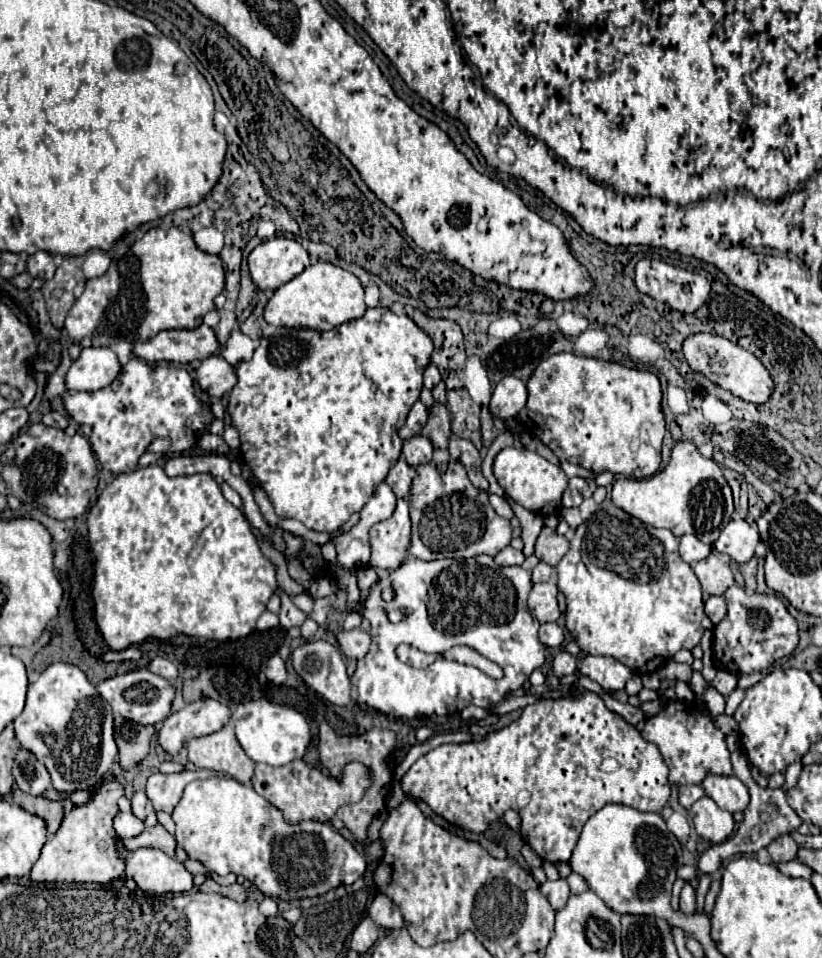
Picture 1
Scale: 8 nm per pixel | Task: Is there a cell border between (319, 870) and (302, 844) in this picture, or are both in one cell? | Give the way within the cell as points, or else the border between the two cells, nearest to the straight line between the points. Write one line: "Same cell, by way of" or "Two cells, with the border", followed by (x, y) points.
Same cell, by way of (317, 854)

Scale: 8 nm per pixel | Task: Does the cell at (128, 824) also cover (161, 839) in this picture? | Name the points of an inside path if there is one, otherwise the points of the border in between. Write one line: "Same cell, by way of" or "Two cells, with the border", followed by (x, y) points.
Two cells, with the border (121, 841), (126, 838), (136, 837), (137, 835), (139, 835), (139, 833), (143, 832), (143, 829), (146, 826)

